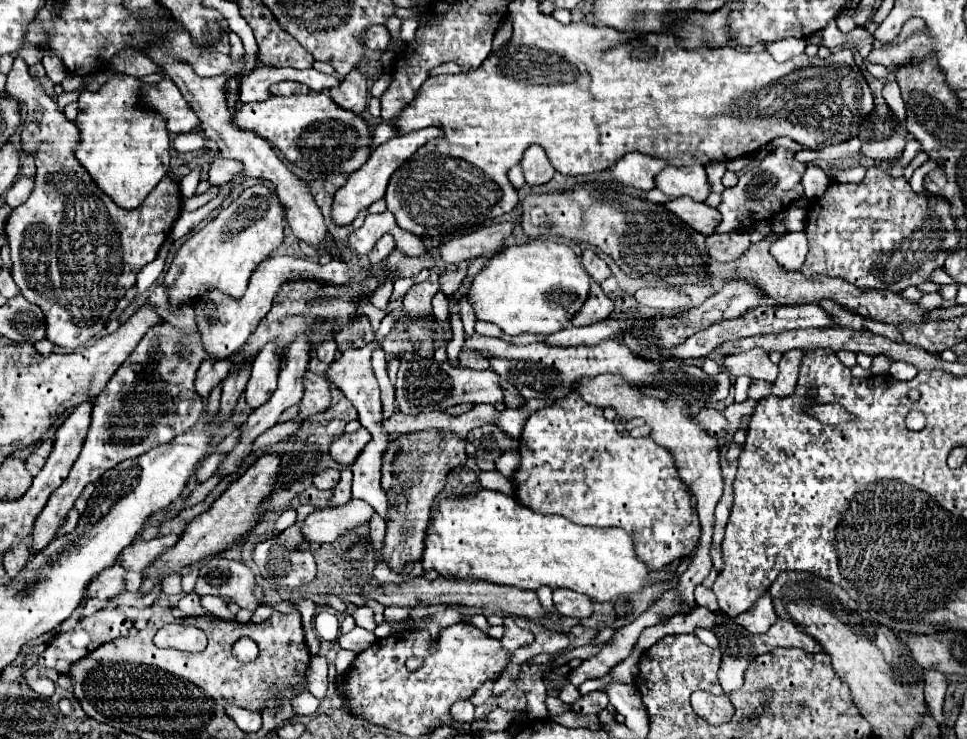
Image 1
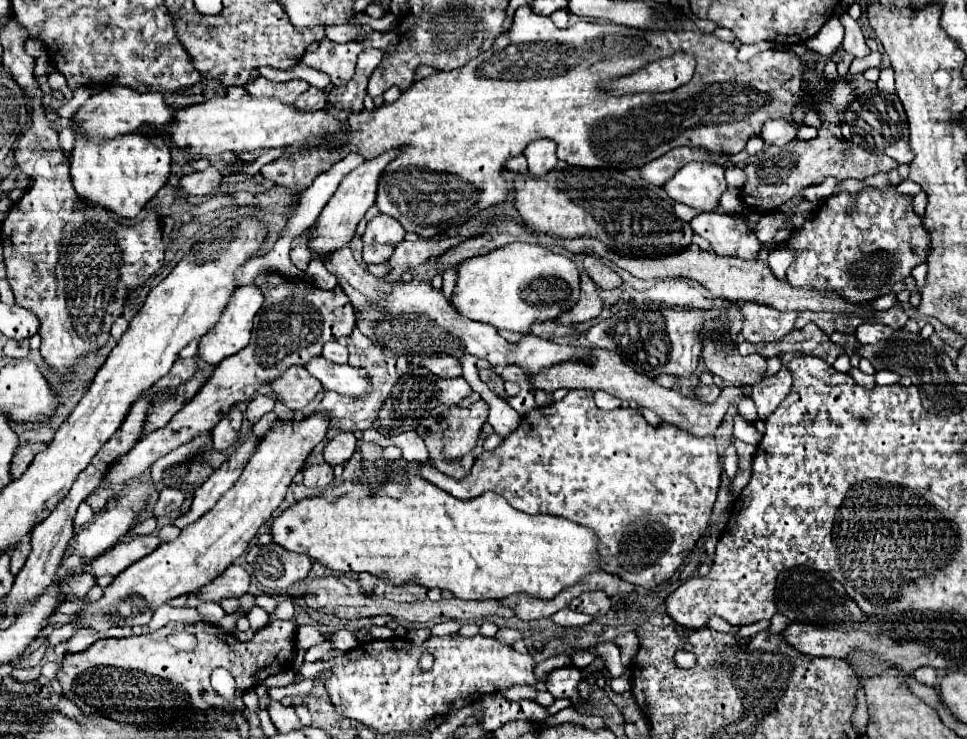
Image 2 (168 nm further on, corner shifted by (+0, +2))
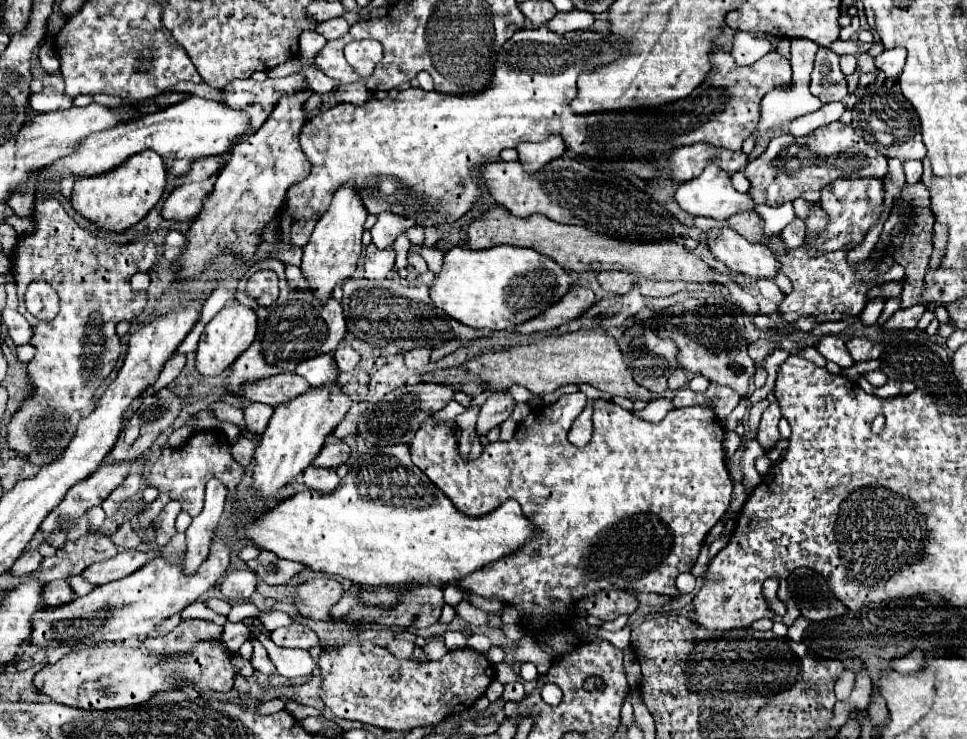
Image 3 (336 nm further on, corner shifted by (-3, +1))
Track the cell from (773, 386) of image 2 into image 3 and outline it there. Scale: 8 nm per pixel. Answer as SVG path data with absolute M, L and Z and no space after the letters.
M771 402L769 408L763 412L763 418L761 418L761 424L759 424L759 432L757 432L757 442L765 450L769 450L779 440L779 430L777 430L779 418L781 418L781 410L779 410L779 406L775 402Z

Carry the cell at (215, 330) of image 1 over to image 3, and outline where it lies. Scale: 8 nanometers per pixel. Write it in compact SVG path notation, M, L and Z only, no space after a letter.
M239 302L227 304L211 322L205 324L205 330L199 340L197 348L197 358L195 358L195 368L205 374L205 376L217 376L225 368L229 368L239 354L243 354L251 342L255 340L257 332L257 316L249 306L243 306Z

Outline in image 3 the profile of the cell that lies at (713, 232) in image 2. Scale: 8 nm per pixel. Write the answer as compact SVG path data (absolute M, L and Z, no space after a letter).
M729 226L707 230L711 254L729 270L751 278L773 278L779 272L779 262L765 242L749 242Z

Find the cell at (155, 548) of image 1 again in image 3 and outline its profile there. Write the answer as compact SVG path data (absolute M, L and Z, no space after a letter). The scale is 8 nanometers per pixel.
M125 550L125 552L119 552L115 558L109 558L105 562L97 562L97 564L85 568L81 576L87 578L91 584L99 586L99 584L107 584L107 582L125 578L131 572L139 570L147 562L149 562L149 554L147 552Z

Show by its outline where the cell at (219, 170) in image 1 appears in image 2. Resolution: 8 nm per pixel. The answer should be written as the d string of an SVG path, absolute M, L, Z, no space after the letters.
M208 167L204 171L196 171L190 175L184 175L178 183L178 187L184 191L184 195L188 197L202 197L212 193L214 189L218 189L220 181L222 181L222 171L218 171L216 167Z

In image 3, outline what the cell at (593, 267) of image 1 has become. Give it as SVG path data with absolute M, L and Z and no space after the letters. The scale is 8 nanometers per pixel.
M597 272L597 280L611 294L627 294L635 284L633 274L627 272Z

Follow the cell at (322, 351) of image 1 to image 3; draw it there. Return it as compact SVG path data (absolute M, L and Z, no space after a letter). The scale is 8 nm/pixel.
M349 344L337 348L335 354L333 354L333 358L335 358L335 362L337 362L337 366L339 366L341 372L351 372L357 366L357 362L359 362L359 354Z

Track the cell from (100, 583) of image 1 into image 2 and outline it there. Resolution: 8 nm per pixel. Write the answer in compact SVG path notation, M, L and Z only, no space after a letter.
M84 573L84 575L68 575L66 579L60 581L62 585L62 595L64 599L72 597L72 599L84 599L84 595L90 591L90 587L94 587L94 575Z

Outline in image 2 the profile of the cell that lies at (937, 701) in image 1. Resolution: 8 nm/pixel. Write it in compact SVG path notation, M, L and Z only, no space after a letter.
M920 667L912 673L920 683L926 683L926 685L936 685L936 669L934 667Z

